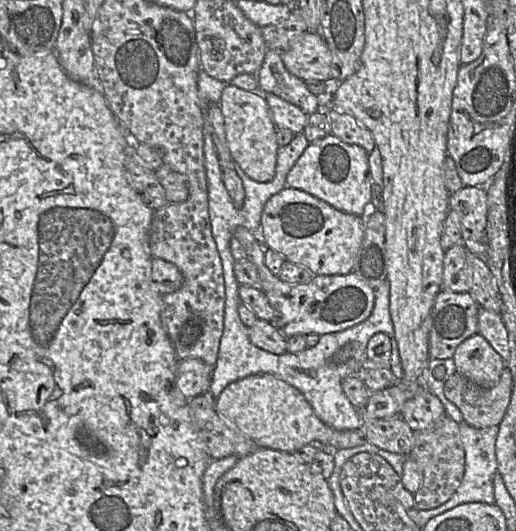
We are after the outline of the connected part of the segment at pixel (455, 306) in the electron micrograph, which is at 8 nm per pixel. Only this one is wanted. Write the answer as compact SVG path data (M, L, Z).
M441 290L435 298L430 313L429 357L433 359L452 358L459 344L479 332L478 313L479 305L469 292L456 293Z

